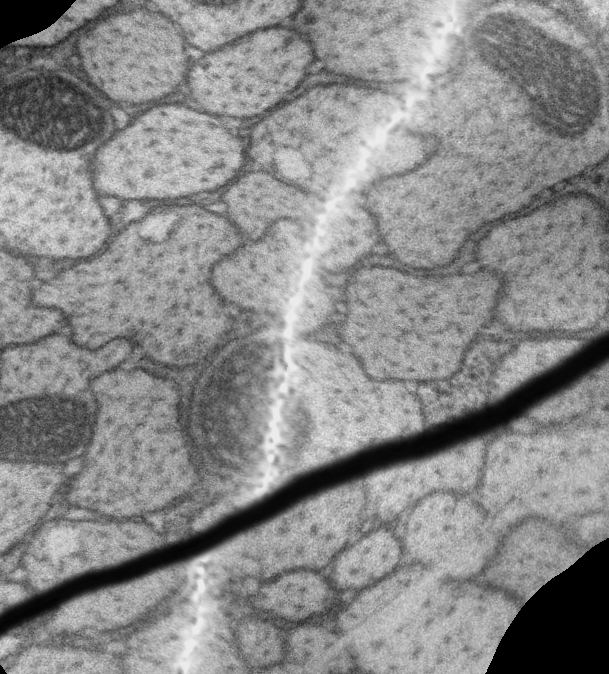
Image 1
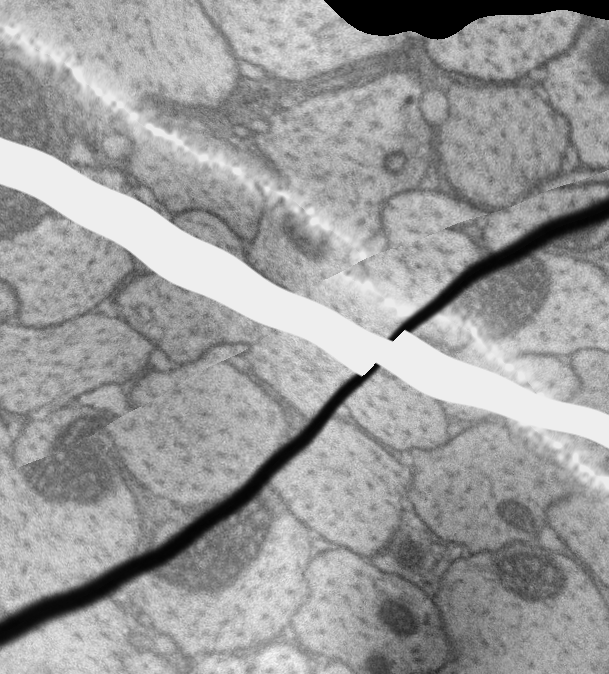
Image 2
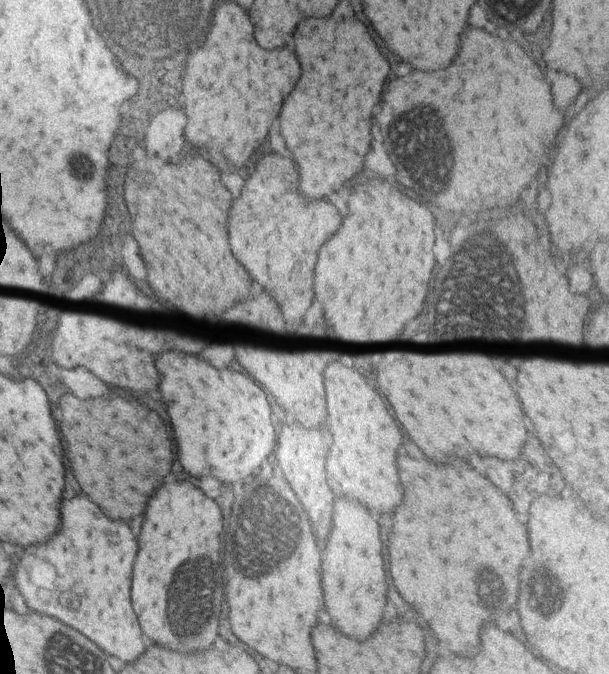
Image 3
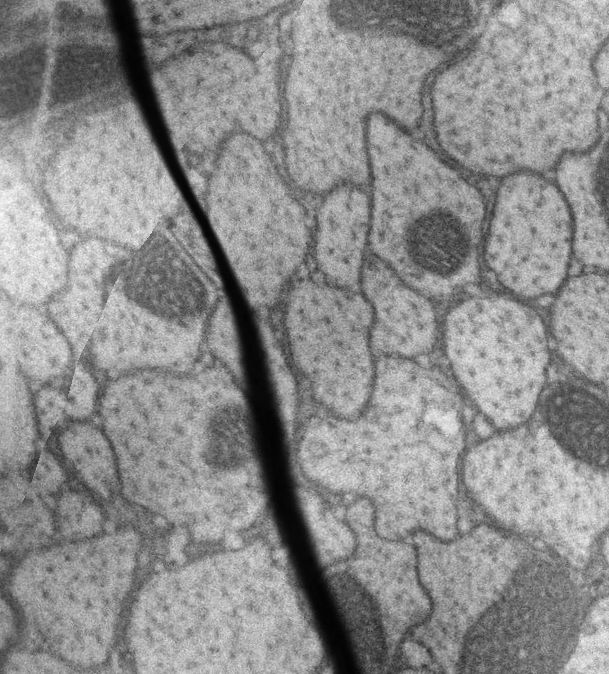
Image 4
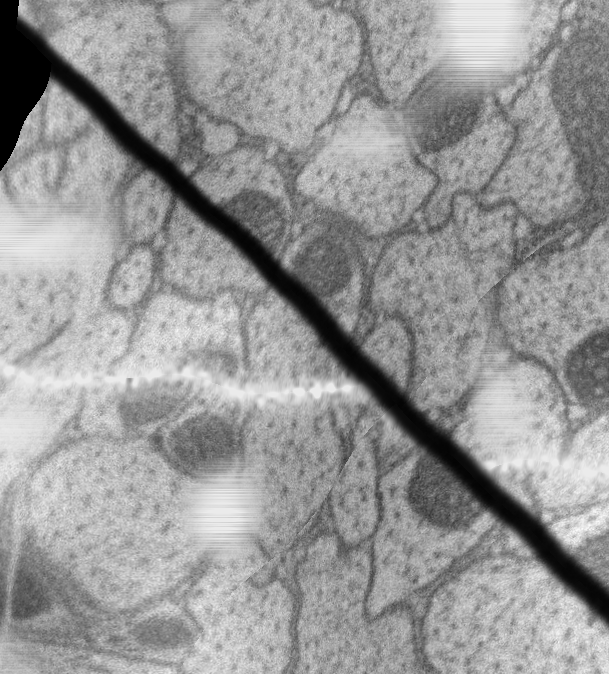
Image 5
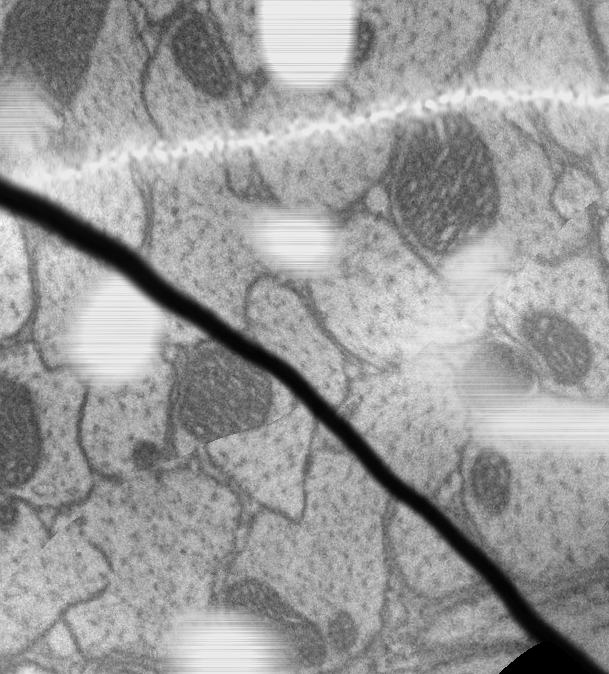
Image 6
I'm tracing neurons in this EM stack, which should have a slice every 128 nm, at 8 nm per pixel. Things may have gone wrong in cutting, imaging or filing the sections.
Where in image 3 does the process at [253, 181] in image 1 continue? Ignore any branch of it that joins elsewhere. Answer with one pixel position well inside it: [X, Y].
[303, 460]

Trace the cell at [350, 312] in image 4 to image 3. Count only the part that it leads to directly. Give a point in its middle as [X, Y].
[361, 436]

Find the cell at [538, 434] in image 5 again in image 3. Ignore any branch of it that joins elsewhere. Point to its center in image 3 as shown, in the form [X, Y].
[223, 424]

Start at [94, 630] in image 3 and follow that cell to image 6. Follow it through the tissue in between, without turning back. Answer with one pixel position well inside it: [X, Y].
[9, 424]

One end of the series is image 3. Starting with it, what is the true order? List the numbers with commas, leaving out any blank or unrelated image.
3, 2, 6, 5, 4, 1

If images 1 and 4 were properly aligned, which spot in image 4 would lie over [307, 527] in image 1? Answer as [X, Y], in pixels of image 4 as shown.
[144, 440]

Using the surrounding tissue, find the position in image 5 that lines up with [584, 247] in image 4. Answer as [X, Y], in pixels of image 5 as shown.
[557, 523]

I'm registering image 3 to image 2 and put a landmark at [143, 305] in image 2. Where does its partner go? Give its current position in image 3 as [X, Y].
[269, 162]

